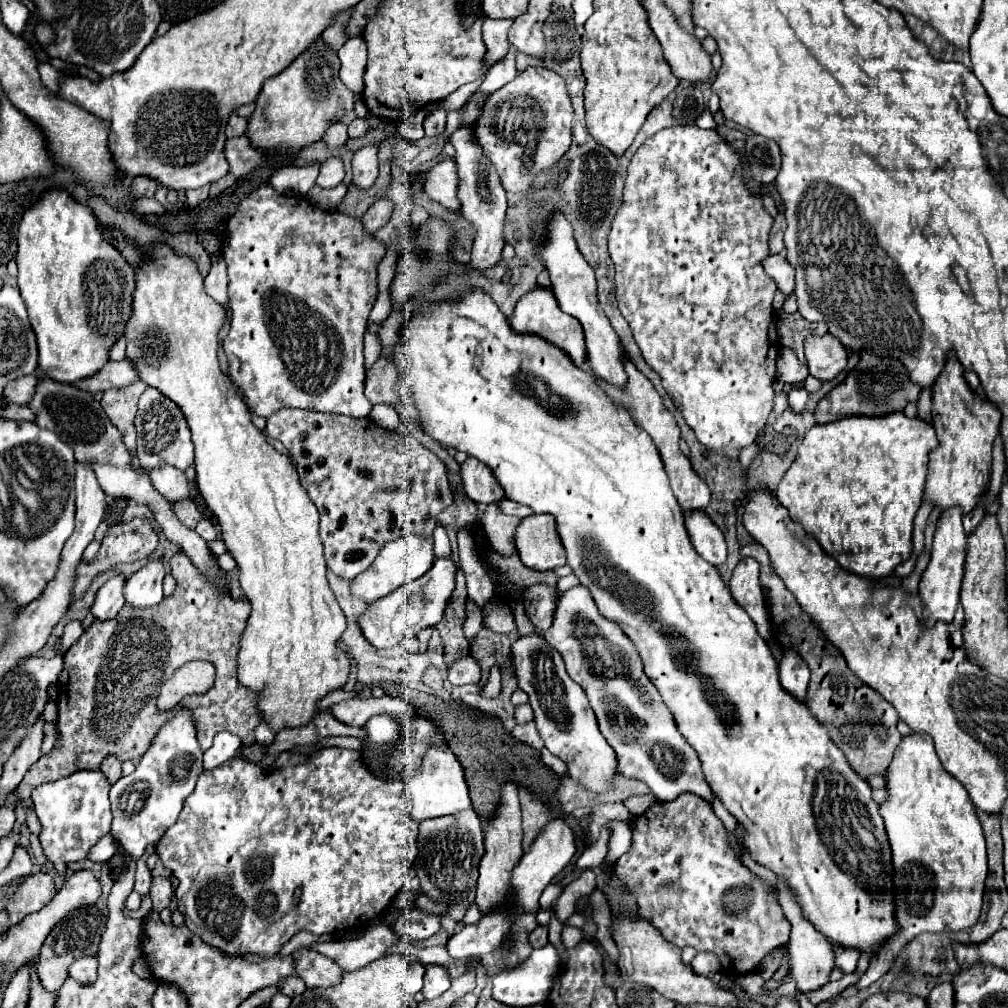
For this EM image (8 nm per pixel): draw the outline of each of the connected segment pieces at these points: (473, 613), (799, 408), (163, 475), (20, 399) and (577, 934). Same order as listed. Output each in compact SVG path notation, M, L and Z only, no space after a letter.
M467 604L467 618L464 622L464 634L469 642L475 639L476 634L483 627L483 613L482 608L477 604Z
M793 388L793 390L789 392L789 408L795 410L795 412L803 412L807 400L809 400L809 394L807 394L807 390L803 390L803 388Z
M163 466L159 470L151 470L151 484L155 484L155 490L163 492L163 496L173 504L183 504L189 500L189 480L183 470Z
M33 374L31 376L23 376L21 380L13 380L3 390L3 398L7 398L7 402L25 406L25 404L29 404L29 400L31 400L31 396L35 392L35 384L37 384L37 378Z
M565 924L563 934L561 934L561 944L563 944L565 948L569 948L569 946L577 946L583 938L585 938L585 934L583 934L581 928L575 928L575 926Z

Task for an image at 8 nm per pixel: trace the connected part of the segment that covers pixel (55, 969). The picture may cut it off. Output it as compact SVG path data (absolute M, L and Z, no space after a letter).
M97 906L75 910L75 912L67 914L63 920L59 920L59 924L49 932L49 936L41 948L39 960L37 960L37 974L39 974L45 990L57 992L59 986L63 984L63 980L67 978L67 968L79 956L97 954L97 946L99 946L99 940L103 934L103 924L105 924L105 916L97 910Z

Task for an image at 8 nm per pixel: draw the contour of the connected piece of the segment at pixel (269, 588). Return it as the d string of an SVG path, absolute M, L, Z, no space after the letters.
M159 248L159 252L155 252L155 260L151 260L151 264L141 264L141 268L135 272L135 278L137 278L137 288L135 288L135 294L133 294L133 314L127 322L127 358L131 358L139 372L141 372L141 380L147 384L147 386L153 386L157 388L161 394L165 394L167 398L171 398L185 414L187 418L187 424L191 428L191 434L193 434L193 446L195 446L195 468L197 468L197 486L199 486L199 492L207 504L207 508L215 514L219 526L221 526L221 538L227 546L227 550L231 552L231 556L235 558L237 562L237 568L241 572L239 576L239 582L241 582L241 588L243 592L247 594L249 602L251 602L251 616L247 620L247 628L243 632L243 638L241 638L241 650L239 650L239 682L241 684L247 684L249 688L255 688L259 692L259 710L263 714L263 718L269 722L271 730L273 732L279 732L281 728L289 726L289 728L295 728L295 726L301 726L305 724L305 720L309 720L317 708L315 708L315 702L321 700L325 694L329 694L331 690L339 690L345 680L347 680L347 674L349 674L349 656L341 650L339 646L339 638L341 634L345 632L347 628L347 622L345 622L345 614L343 610L339 608L329 584L327 584L327 578L325 578L325 558L323 558L323 546L321 546L321 540L319 540L319 514L317 514L317 508L315 504L311 502L311 498L307 496L307 492L301 488L299 480L297 480L297 472L295 472L295 466L291 464L289 456L285 454L279 454L263 436L261 430L257 430L251 422L251 414L247 410L247 406L239 400L239 396L235 394L235 388L231 384L231 380L221 372L219 368L219 360L217 360L217 332L219 328L223 326L223 320L225 320L225 312L219 304L215 304L203 290L203 276L197 272L197 266L193 264L193 260L183 260L183 256L171 256L171 252L167 252L167 248Z

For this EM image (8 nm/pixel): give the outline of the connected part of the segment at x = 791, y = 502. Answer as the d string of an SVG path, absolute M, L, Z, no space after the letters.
M903 412L879 418L853 416L835 424L819 424L805 432L799 454L783 474L775 496L789 510L791 518L805 528L807 536L815 538L843 570L863 578L883 578L911 556L913 518L921 506L931 448L937 448L933 424L909 418Z

